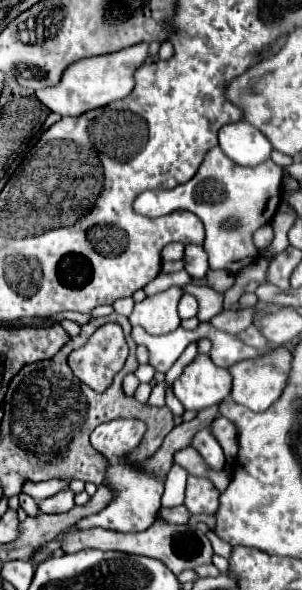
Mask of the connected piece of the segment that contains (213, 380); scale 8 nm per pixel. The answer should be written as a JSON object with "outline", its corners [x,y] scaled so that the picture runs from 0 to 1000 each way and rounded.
{"outline":[[[652,602],[573,649],[573,666],[619,697],[672,697],[765,666],[765,636],[719,622],[692,602]]]}

